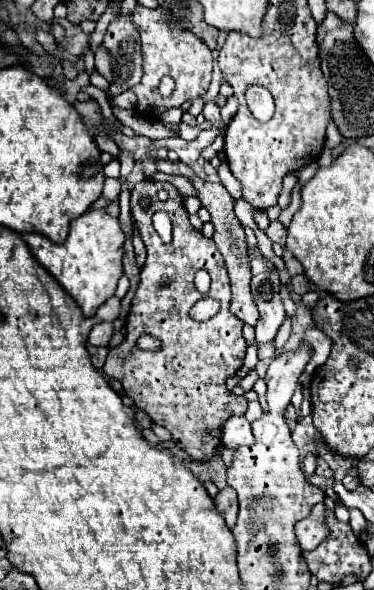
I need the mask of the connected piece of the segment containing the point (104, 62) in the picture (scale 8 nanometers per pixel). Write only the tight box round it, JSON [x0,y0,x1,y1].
[95,47,111,81]

